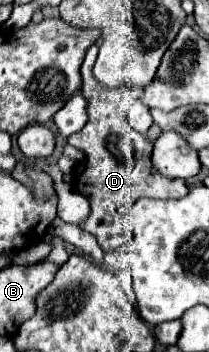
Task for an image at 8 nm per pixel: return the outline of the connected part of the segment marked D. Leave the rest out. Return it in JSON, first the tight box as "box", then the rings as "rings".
{"box":[68,44,188,275],"rings":[[[94,44],[94,46],[90,46],[86,50],[86,58],[82,62],[82,92],[86,94],[86,100],[90,100],[88,122],[86,122],[86,126],[80,132],[68,136],[68,144],[72,144],[72,146],[76,146],[76,148],[86,152],[86,158],[82,162],[78,162],[78,166],[74,168],[72,188],[90,200],[92,212],[86,218],[82,228],[86,232],[94,234],[98,238],[98,244],[104,250],[101,267],[114,275],[119,275],[120,264],[118,264],[116,250],[132,238],[132,234],[130,234],[132,230],[130,230],[130,222],[128,222],[128,212],[130,212],[132,204],[138,198],[182,198],[182,196],[188,194],[188,186],[186,186],[184,180],[170,180],[170,178],[158,174],[158,170],[152,166],[152,148],[154,148],[152,142],[146,136],[138,134],[134,128],[130,128],[128,120],[126,120],[126,110],[132,104],[134,106],[134,102],[138,98],[142,98],[142,88],[136,86],[136,84],[124,84],[120,88],[106,88],[106,86],[98,84],[96,78],[92,76],[92,68],[94,68],[96,56],[98,56],[98,46]]]}

